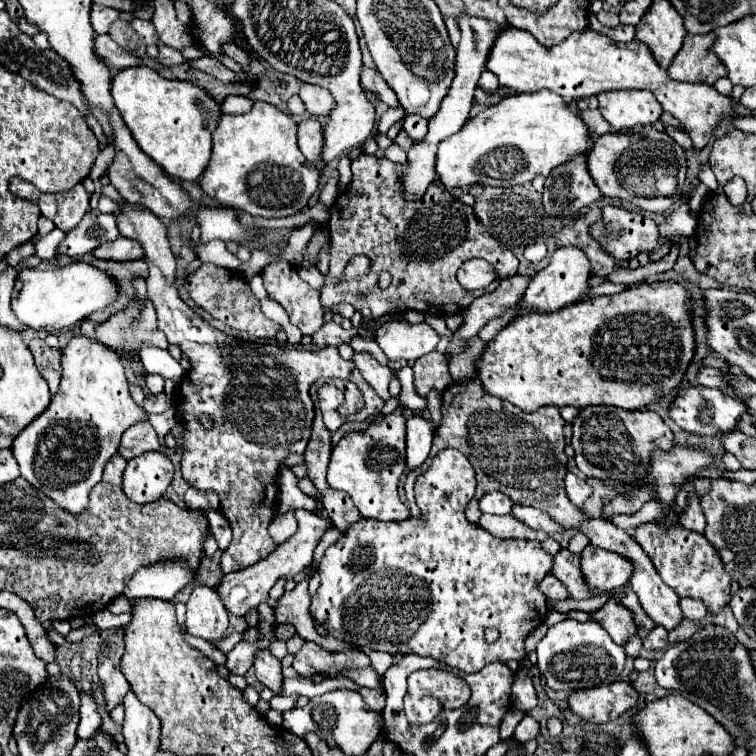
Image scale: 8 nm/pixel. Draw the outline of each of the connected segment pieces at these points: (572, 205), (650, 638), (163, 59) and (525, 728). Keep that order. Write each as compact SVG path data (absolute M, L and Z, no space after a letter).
M575 155L571 161L555 167L543 189L543 207L551 217L575 219L581 209L593 205L601 197L587 169L587 155Z
M653 627L653 631L645 637L645 639L641 639L643 641L643 647L645 649L655 649L655 651L659 651L659 649L663 649L665 645L667 645L667 631L663 629L663 627Z
M161 43L159 45L159 57L157 57L157 61L163 63L163 65L179 65L179 63L183 63L183 57L175 49L171 49L171 47Z
M529 713L521 719L521 723L515 727L515 739L519 741L519 743L525 743L525 741L531 741L531 739L535 739L539 735L539 723L537 723L537 719L533 719Z

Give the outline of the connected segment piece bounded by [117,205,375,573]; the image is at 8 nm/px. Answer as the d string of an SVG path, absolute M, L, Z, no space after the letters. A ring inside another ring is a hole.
M121 205L117 227L123 237L135 239L145 247L145 261L149 265L147 297L157 311L157 327L167 335L169 343L181 347L191 363L191 371L183 377L177 399L177 409L185 427L179 437L179 445L183 445L183 477L189 485L211 489L221 499L221 513L229 519L233 529L233 541L221 557L223 573L251 567L277 547L267 531L275 517L275 479L283 457L289 453L303 453L311 437L315 409L309 387L321 377L339 377L353 381L363 393L375 391L361 377L353 361L339 357L337 347L305 351L271 343L243 343L213 329L179 299L173 275L175 257L169 249L161 219L149 209ZM203 413L213 417L213 429L201 427L199 415Z

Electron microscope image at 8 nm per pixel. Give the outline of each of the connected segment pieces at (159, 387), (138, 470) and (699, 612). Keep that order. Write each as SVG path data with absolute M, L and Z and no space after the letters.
M145 375L143 381L145 381L145 385L151 393L163 393L163 383L165 381L163 381L161 375Z
M161 451L143 453L127 461L123 473L123 493L137 505L157 501L173 479L173 463Z
M683 597L683 599L679 601L679 605L681 605L681 609L683 609L685 619L689 619L689 621L699 623L699 621L707 615L707 607L705 607L705 603L703 603L703 601L699 601L699 599Z

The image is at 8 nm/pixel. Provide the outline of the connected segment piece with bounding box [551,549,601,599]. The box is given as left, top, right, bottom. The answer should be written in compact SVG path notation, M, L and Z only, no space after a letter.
M561 549L555 555L555 567L551 573L557 575L557 579L561 579L561 583L565 583L571 599L587 599L587 597L601 593L597 589L591 589L585 583L585 577L581 573L581 557L571 553L569 549Z

